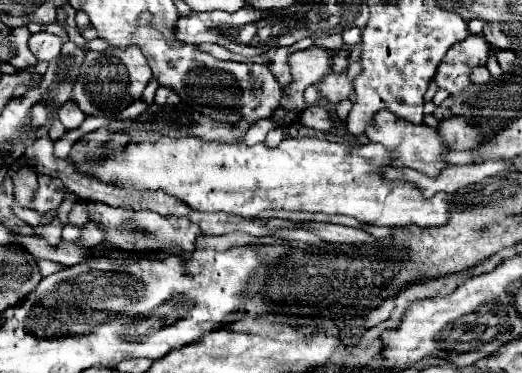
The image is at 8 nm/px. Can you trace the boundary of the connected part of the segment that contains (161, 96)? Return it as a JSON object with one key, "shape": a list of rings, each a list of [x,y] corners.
{"shape":[[[159,86],[157,94],[155,94],[155,104],[159,106],[165,106],[165,104],[179,104],[179,94],[173,90],[173,88],[167,88],[167,86]]]}

